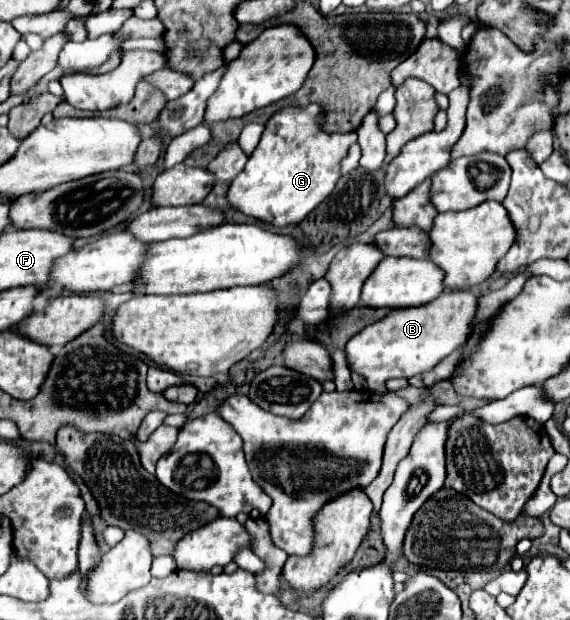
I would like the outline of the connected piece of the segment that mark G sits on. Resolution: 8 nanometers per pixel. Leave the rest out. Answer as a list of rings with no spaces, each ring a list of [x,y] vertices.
[[[318,103],[278,111],[250,155],[242,173],[238,173],[228,189],[228,205],[244,215],[276,227],[300,223],[316,209],[340,179],[340,159],[348,147],[356,143],[356,133],[322,133],[322,109]]]

